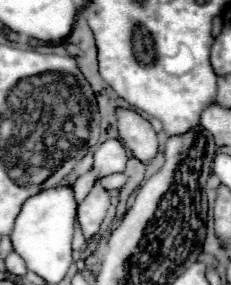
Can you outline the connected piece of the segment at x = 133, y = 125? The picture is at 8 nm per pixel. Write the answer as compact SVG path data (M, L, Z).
M118 110L116 114L120 140L124 142L124 146L128 146L140 162L152 162L158 154L158 138L150 122L132 110Z

